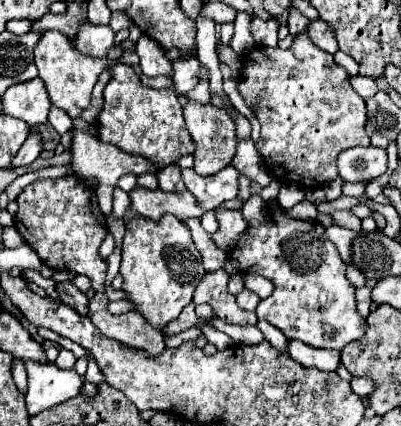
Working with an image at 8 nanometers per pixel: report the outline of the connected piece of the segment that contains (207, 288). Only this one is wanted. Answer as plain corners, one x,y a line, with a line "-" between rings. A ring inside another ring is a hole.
225,270
217,272
207,272
205,278
201,280
201,286
197,286
197,294
193,296
195,304
209,304
221,320
227,324
237,324
237,326
253,326
257,324
257,314
241,310
235,302
235,296
227,290
229,274

